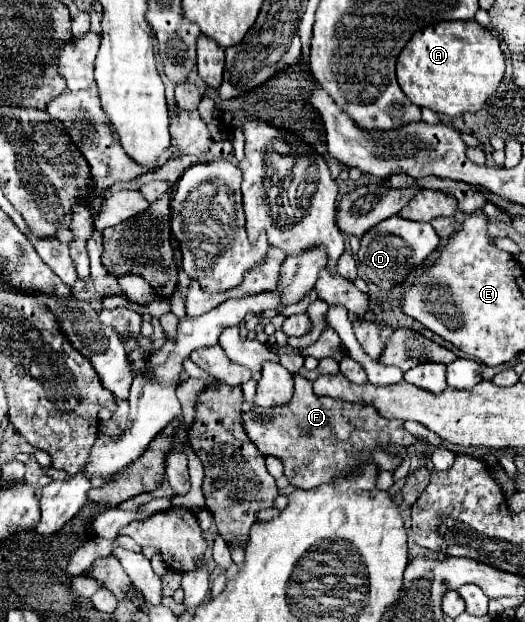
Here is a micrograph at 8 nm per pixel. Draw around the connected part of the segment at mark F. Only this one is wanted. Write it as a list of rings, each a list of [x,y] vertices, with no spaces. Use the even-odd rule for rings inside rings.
[[[294,375],[294,397],[286,407],[278,407],[278,409],[262,409],[258,407],[256,411],[248,411],[242,415],[244,421],[244,431],[248,433],[248,437],[256,443],[258,451],[262,455],[274,455],[282,461],[284,465],[284,475],[288,477],[288,481],[300,489],[312,489],[318,487],[322,483],[332,483],[338,477],[344,475],[354,475],[360,473],[360,469],[364,469],[364,465],[372,465],[372,451],[374,449],[382,449],[384,453],[392,455],[398,461],[404,461],[404,455],[396,455],[390,453],[390,445],[398,445],[398,447],[406,447],[410,449],[420,461],[430,457],[430,445],[426,441],[416,439],[414,435],[410,435],[400,421],[396,419],[384,419],[382,415],[378,415],[378,411],[372,405],[366,403],[348,403],[342,399],[332,399],[332,397],[318,397],[312,391],[312,383],[300,375]]]

